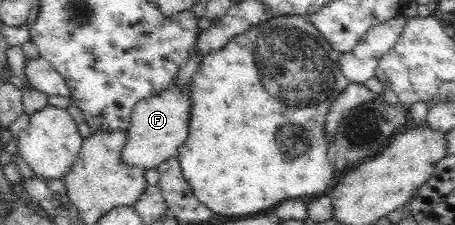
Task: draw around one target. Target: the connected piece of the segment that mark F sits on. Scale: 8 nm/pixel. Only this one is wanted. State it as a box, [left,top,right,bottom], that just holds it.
[122,84,190,170]

